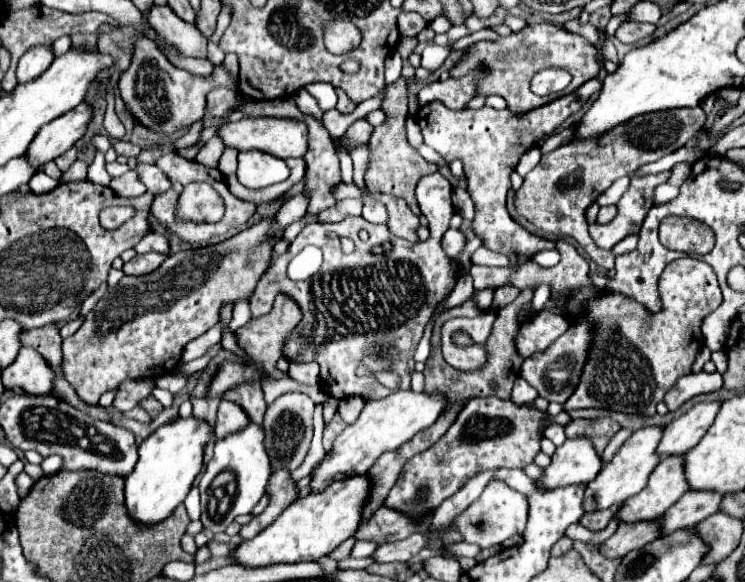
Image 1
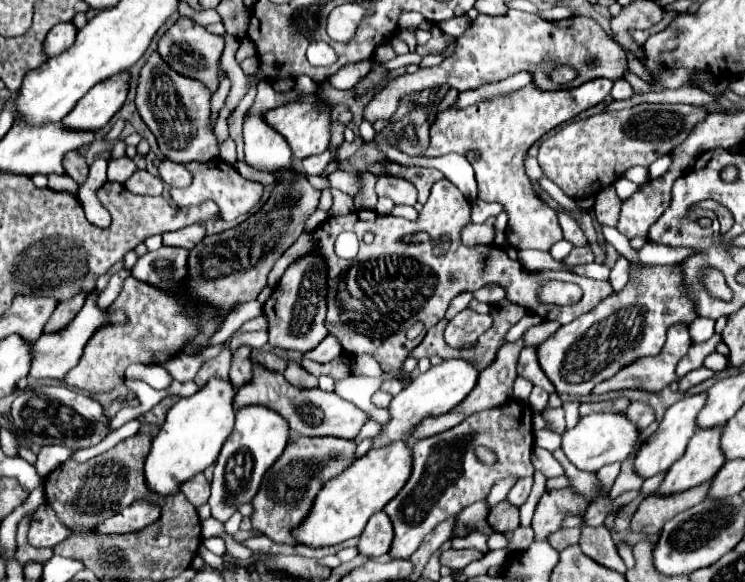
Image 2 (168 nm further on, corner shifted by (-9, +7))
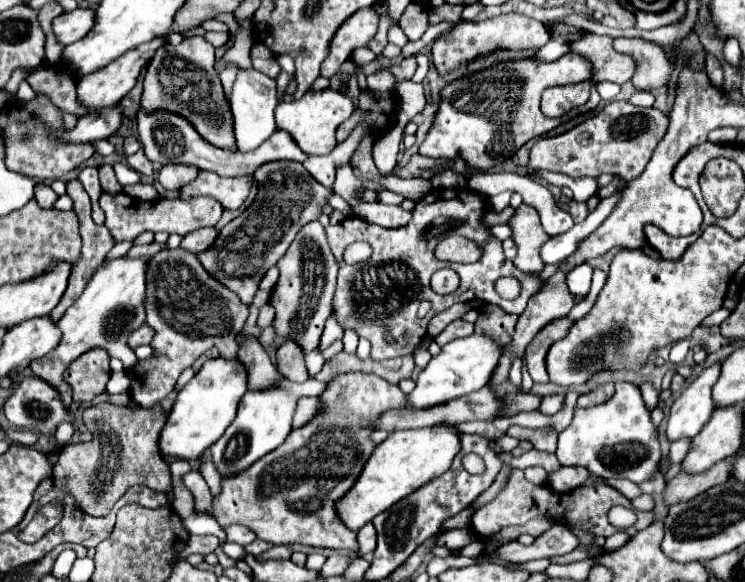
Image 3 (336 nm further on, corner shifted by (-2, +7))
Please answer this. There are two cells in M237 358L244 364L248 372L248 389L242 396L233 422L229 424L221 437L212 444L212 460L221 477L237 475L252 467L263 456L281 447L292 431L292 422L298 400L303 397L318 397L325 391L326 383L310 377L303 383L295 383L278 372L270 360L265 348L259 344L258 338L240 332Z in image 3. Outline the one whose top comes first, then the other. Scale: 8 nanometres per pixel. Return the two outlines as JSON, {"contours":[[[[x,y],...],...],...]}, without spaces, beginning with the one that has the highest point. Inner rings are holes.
{"contours":[[[[240,332],[237,358],[244,364],[248,372],[249,390],[266,390],[282,380],[283,375],[270,360],[265,348],[259,344],[258,338]]],[[[310,377],[303,383],[282,378],[275,386],[266,390],[249,390],[242,396],[233,422],[229,424],[221,437],[212,444],[212,460],[221,477],[237,475],[252,467],[263,456],[281,447],[292,431],[292,422],[298,400],[303,397],[318,397],[325,391],[326,383]]]]}

